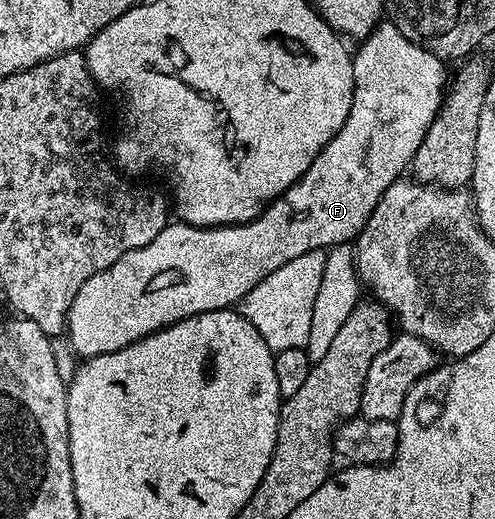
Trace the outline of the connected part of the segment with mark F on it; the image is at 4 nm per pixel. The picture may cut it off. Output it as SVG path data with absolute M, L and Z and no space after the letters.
M381 22L380 26L375 27L357 47L360 48L355 48L352 57L354 101L350 105L350 117L346 117L346 125L342 125L342 129L338 129L338 133L325 145L322 153L318 153L318 157L314 157L310 169L306 169L303 177L294 185L290 185L290 189L286 189L274 202L269 203L261 215L248 223L233 223L226 227L195 227L179 221L169 222L168 226L162 229L162 233L158 233L158 237L154 237L154 241L150 241L150 245L142 245L142 249L134 249L130 253L118 257L118 261L114 261L114 265L110 265L110 269L106 269L102 273L94 273L94 277L90 277L90 281L86 281L86 285L82 285L82 289L78 289L78 297L74 297L74 305L68 311L66 339L72 342L73 349L80 354L80 357L92 359L95 355L102 353L114 353L150 333L174 325L186 317L194 317L207 311L235 308L240 300L246 297L246 293L250 293L250 289L254 289L254 285L258 285L258 281L262 281L262 277L274 273L274 269L286 265L286 261L294 261L294 257L302 257L302 253L323 251L329 247L337 247L339 243L351 244L355 240L360 230L366 225L370 213L374 213L382 193L386 193L386 189L390 189L390 185L409 170L412 159L418 153L418 145L422 145L434 117L440 112L440 104L444 102L446 94L445 60L439 59L434 53L422 49L416 43L411 43L397 29L395 22Z

